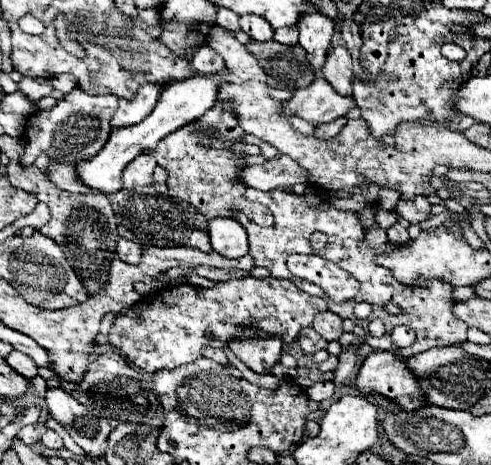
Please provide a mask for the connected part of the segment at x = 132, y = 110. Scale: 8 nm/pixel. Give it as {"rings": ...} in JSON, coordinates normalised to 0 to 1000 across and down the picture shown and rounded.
{"rings":[[[291,181],[283,189],[283,198],[275,202],[275,211],[242,215],[242,237],[234,241],[226,271],[230,275],[271,271],[271,267],[283,267],[287,258],[295,258],[308,245],[308,237],[316,232],[316,219],[328,198],[332,198],[332,189],[324,189],[316,181]]]}

